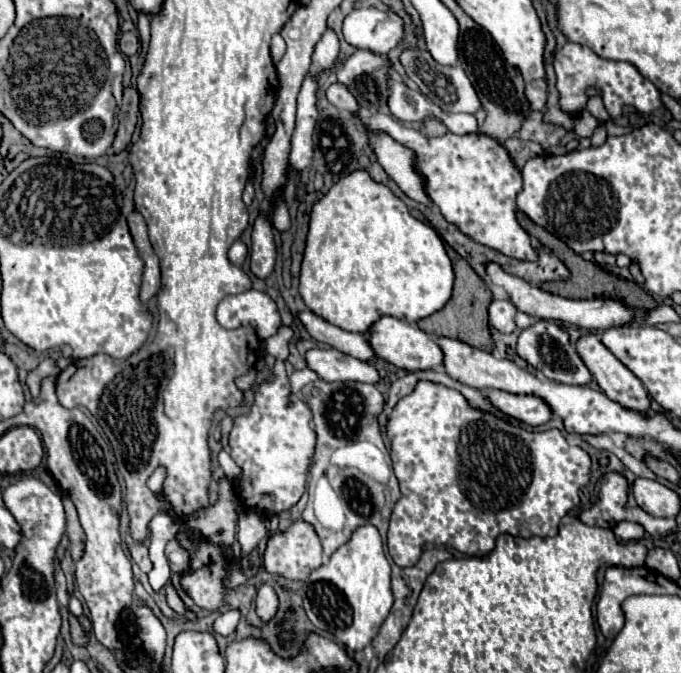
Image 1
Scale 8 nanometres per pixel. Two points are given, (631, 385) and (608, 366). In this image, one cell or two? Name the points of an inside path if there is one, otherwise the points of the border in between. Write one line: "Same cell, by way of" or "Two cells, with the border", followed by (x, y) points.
Same cell, by way of (628, 380)

